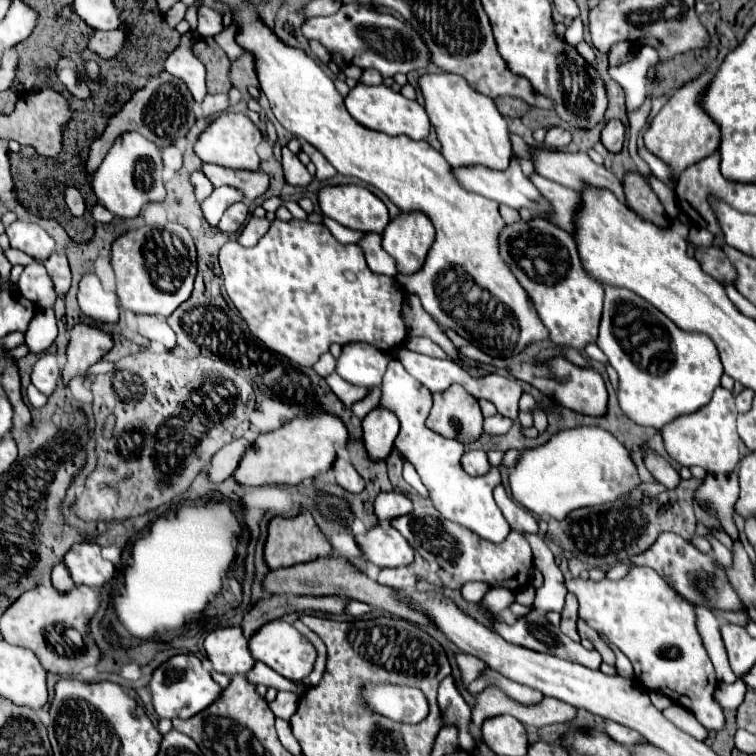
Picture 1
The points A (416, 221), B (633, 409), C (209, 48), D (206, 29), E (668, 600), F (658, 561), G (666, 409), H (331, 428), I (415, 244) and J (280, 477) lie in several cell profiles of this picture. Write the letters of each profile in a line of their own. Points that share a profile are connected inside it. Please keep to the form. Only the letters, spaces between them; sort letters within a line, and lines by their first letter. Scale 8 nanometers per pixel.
A I
B G
C
D
E
F
H J

